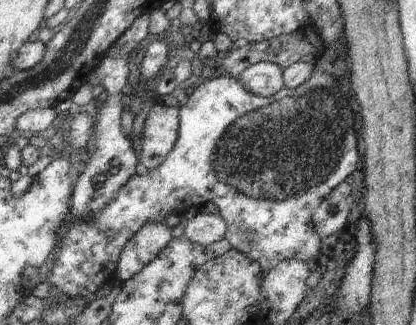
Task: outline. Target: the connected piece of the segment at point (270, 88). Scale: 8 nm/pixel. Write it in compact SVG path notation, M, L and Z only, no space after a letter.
M260 62L249 67L240 80L255 94L261 96L276 96L287 86L285 69L272 62Z

